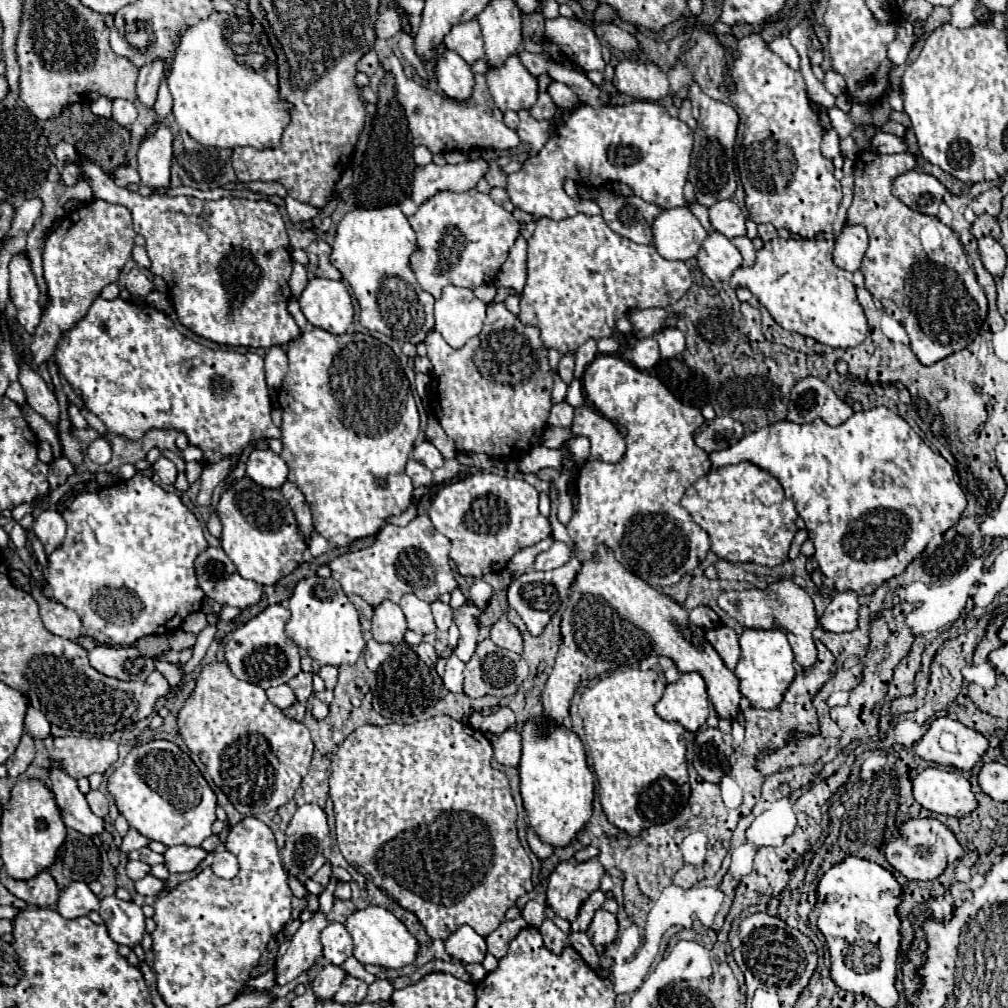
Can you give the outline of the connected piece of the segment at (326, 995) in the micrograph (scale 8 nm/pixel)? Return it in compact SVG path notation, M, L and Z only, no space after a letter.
M326 965L326 967L322 967L320 973L312 981L312 991L314 991L316 999L318 1001L332 999L344 977L346 977L346 973L338 965Z

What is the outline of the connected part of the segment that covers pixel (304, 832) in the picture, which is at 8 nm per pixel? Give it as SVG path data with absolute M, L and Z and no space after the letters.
M302 805L292 815L288 829L286 829L286 845L282 847L282 863L288 875L294 875L302 885L306 879L310 879L330 857L330 829L326 823L326 813L318 805Z

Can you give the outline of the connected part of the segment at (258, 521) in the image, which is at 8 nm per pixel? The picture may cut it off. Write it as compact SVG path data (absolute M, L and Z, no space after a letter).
M244 477L226 487L216 513L222 521L222 549L226 549L226 555L244 579L260 585L274 585L304 561L304 537L300 535L294 513L280 491L262 489Z

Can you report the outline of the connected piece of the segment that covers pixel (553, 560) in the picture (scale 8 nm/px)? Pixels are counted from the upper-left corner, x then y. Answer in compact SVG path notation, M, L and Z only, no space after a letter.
M556 541L548 551L540 553L534 561L534 567L538 571L548 571L548 569L556 569L556 567L562 567L570 561L570 549L566 547L566 543L562 541Z

